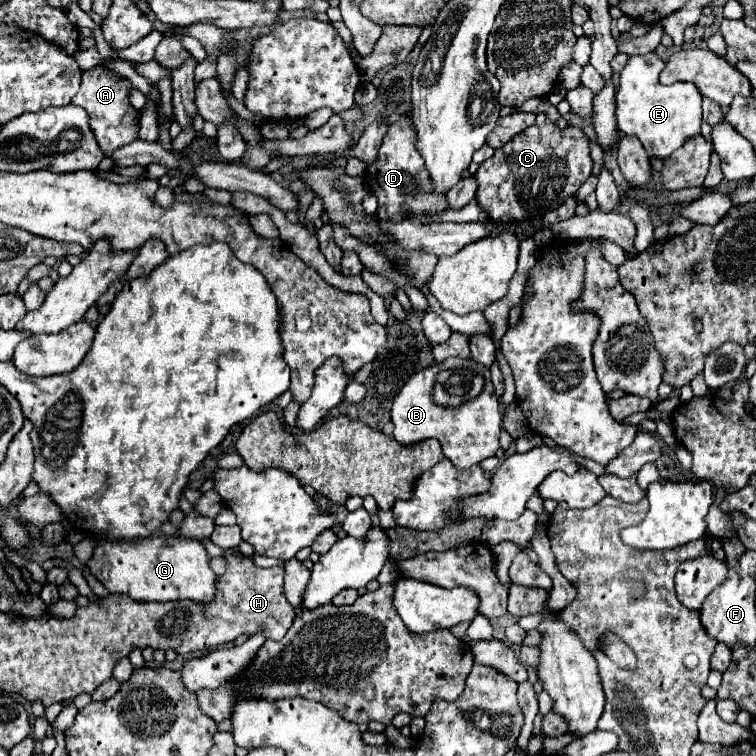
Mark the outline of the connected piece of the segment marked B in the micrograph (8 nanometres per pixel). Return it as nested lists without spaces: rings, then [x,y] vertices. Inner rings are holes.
[[[450,358],[442,364],[434,364],[430,368],[424,368],[416,372],[400,390],[400,394],[394,398],[392,404],[392,424],[394,424],[394,440],[398,444],[412,446],[416,442],[436,438],[442,446],[444,456],[454,464],[454,468],[464,470],[474,464],[480,464],[482,460],[490,458],[496,454],[500,448],[500,424],[502,424],[502,412],[500,404],[494,396],[492,380],[490,380],[490,370],[486,366],[474,362],[474,360],[462,360],[462,358]],[[442,370],[450,370],[456,374],[466,374],[466,378],[476,378],[480,376],[484,380],[482,390],[474,396],[464,400],[460,406],[440,406],[434,402],[434,384],[436,376]]]

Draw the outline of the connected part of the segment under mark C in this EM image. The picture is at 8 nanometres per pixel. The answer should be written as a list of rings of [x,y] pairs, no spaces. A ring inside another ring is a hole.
[[[538,114],[534,126],[514,136],[510,142],[498,148],[490,160],[480,164],[474,176],[478,180],[476,200],[492,220],[540,220],[546,212],[556,210],[568,196],[574,196],[590,174],[592,174],[590,140],[582,132],[582,128],[566,126],[564,130],[560,130],[544,114]]]

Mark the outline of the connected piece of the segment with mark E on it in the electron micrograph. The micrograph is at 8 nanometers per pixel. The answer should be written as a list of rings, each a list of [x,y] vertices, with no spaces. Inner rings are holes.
[[[650,52],[646,56],[632,56],[620,74],[616,94],[616,118],[618,130],[624,136],[636,136],[648,156],[666,160],[674,150],[684,146],[686,140],[700,134],[702,126],[702,94],[690,82],[676,82],[662,86],[658,72],[662,72],[664,60]]]

